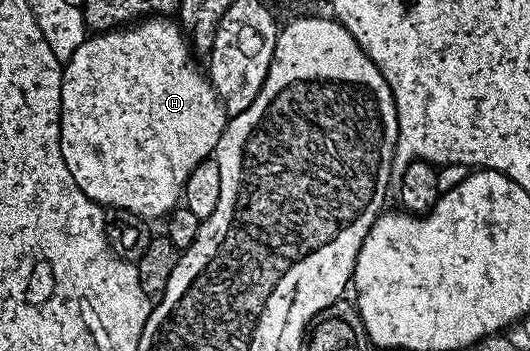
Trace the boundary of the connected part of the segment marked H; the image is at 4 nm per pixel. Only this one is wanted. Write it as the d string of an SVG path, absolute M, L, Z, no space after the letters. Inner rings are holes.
M151 16L137 24L127 25L117 30L107 30L87 37L72 53L71 58L62 67L62 91L60 92L60 152L64 156L64 164L68 164L68 172L72 172L72 180L93 202L103 208L127 210L147 220L165 219L166 215L179 205L183 197L186 181L192 171L202 162L207 161L217 151L218 141L228 121L226 108L218 99L218 93L210 85L209 77L198 71L195 55L190 49L189 41L182 33L181 25L166 16Z

